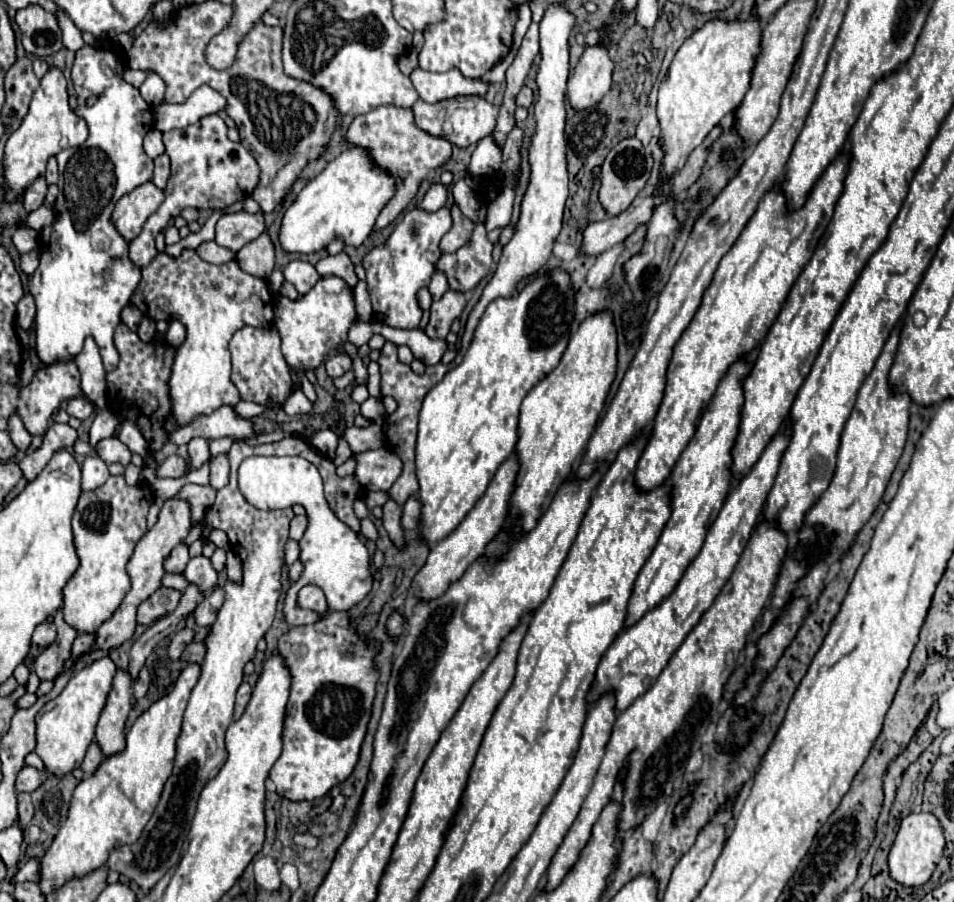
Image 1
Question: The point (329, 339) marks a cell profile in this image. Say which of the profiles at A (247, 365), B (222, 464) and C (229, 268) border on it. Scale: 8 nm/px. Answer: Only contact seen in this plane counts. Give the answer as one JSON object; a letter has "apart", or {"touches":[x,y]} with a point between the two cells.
{"A":{"touches":[280,346]},"B":"apart","C":{"touches":[273,309]}}

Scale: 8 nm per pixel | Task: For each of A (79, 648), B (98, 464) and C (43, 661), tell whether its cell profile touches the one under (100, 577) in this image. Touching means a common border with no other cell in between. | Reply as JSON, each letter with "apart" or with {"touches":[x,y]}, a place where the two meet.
{"A":{"touches":[86,632]},"B":{"touches":[98,487]},"C":{"touches":[67,622]}}

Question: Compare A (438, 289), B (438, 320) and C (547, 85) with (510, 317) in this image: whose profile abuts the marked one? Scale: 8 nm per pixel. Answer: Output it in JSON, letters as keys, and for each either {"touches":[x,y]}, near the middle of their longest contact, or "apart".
{"A":"apart","B":"apart","C":{"touches":[491,302]}}

